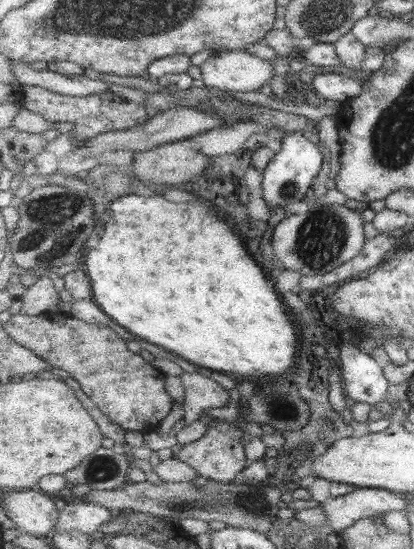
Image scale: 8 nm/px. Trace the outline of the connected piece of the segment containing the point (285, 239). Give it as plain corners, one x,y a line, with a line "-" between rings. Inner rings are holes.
317,204
302,214
284,218
274,228
272,246
276,267
298,271
302,276
322,277
354,259
365,246
364,219
343,205

